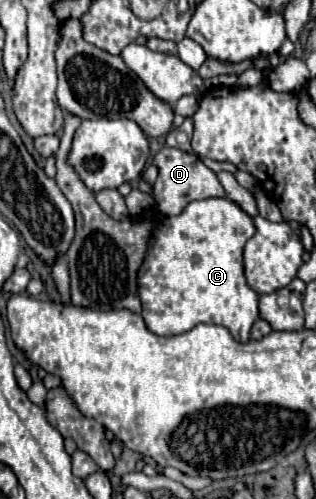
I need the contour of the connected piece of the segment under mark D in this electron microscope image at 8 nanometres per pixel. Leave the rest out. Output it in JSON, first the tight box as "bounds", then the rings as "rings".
{"bounds":[153,146,225,216],"rings":[[[165,146],[153,156],[153,164],[159,170],[159,176],[157,176],[155,186],[153,186],[153,198],[155,198],[157,208],[165,216],[181,214],[181,210],[183,210],[183,206],[187,206],[187,202],[225,196],[225,190],[223,190],[221,182],[217,180],[217,174],[213,170],[209,170],[195,154],[187,154],[179,148]]]}

